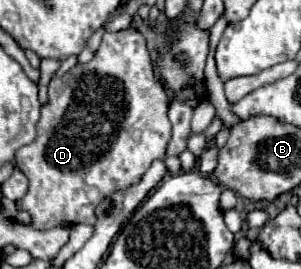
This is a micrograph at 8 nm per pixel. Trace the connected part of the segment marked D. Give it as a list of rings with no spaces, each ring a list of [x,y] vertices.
[[[136,28],[104,32],[102,44],[88,64],[76,64],[62,78],[54,76],[50,80],[48,102],[40,110],[36,130],[36,140],[16,152],[16,168],[20,168],[30,182],[26,196],[20,200],[22,210],[32,214],[34,224],[40,214],[46,214],[46,228],[78,222],[94,224],[94,208],[104,198],[106,188],[116,192],[136,184],[152,160],[164,158],[172,134],[168,96],[164,84],[154,74],[146,38]]]

